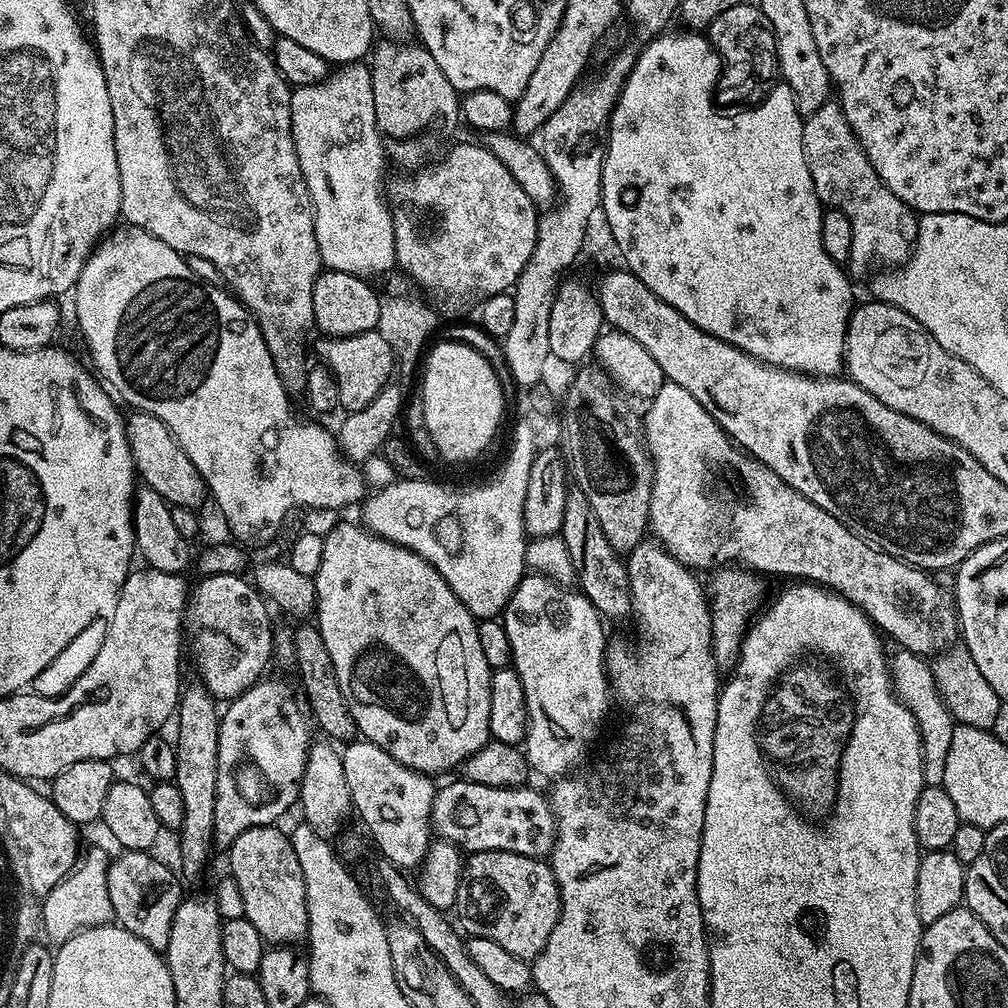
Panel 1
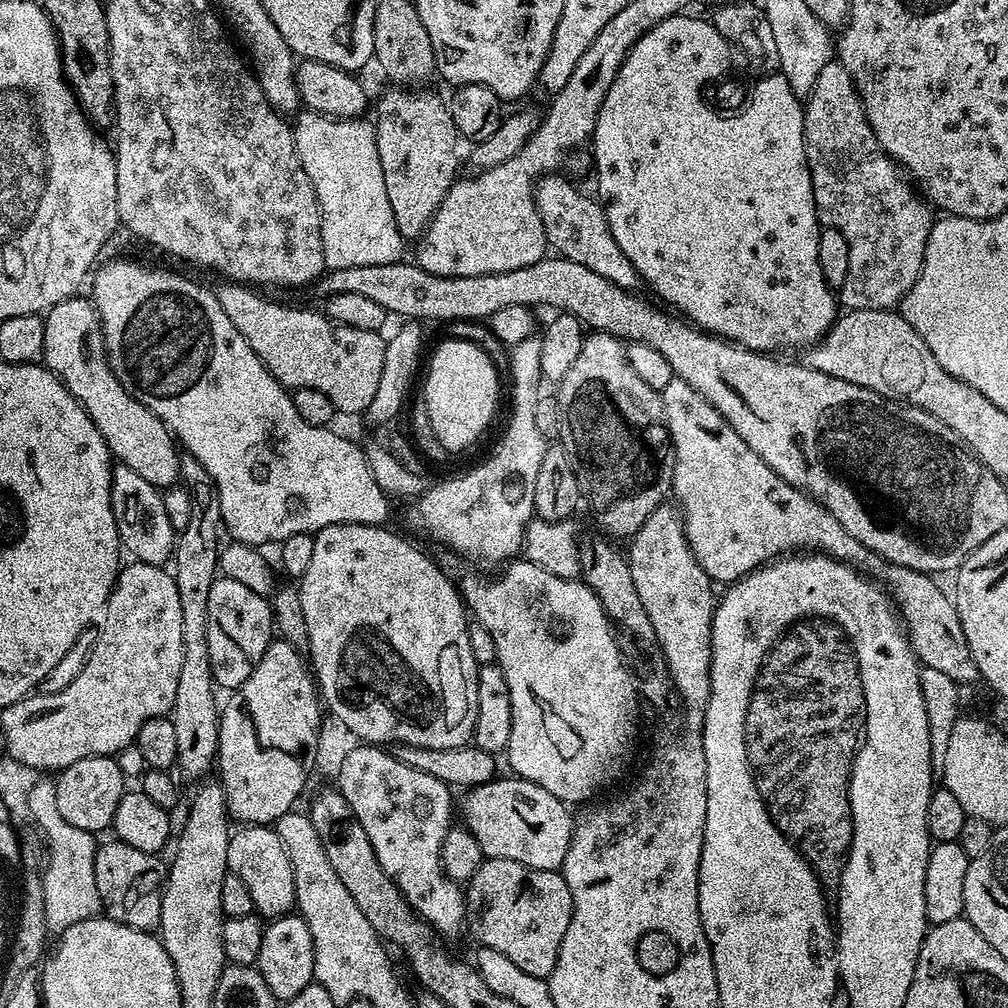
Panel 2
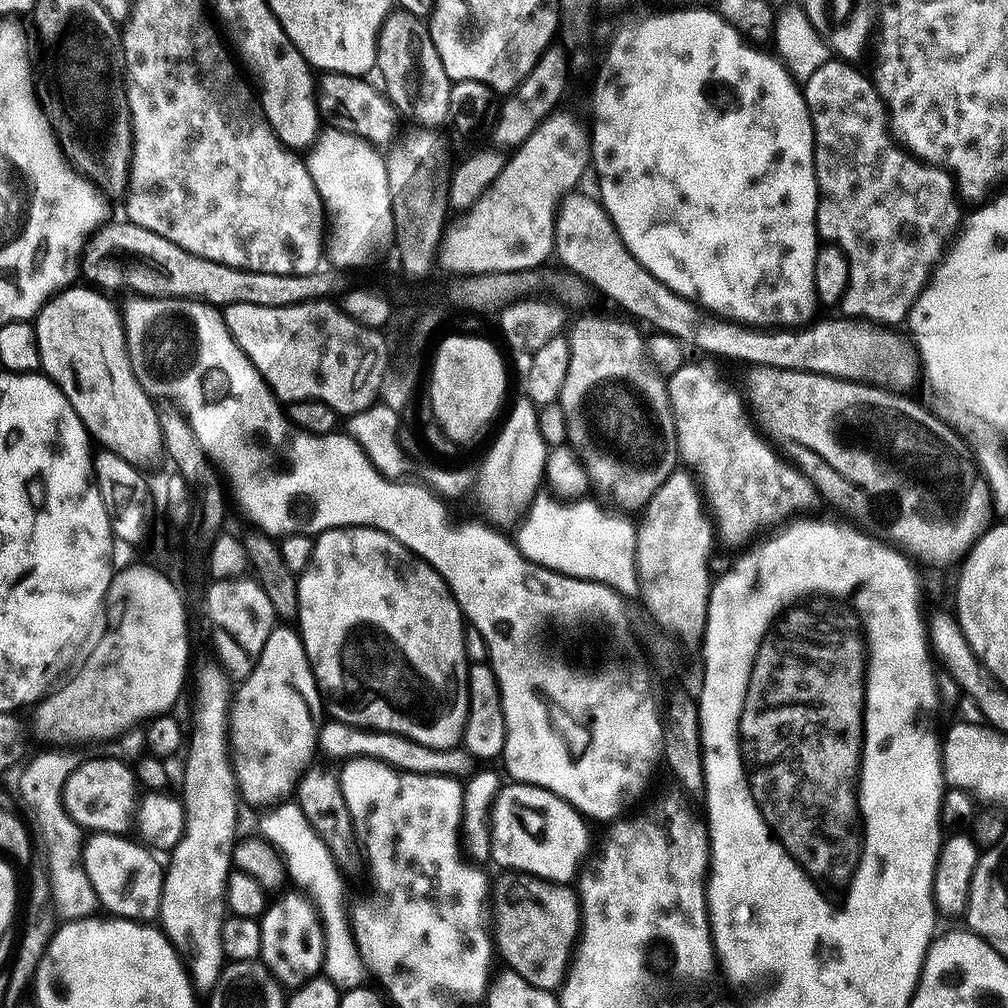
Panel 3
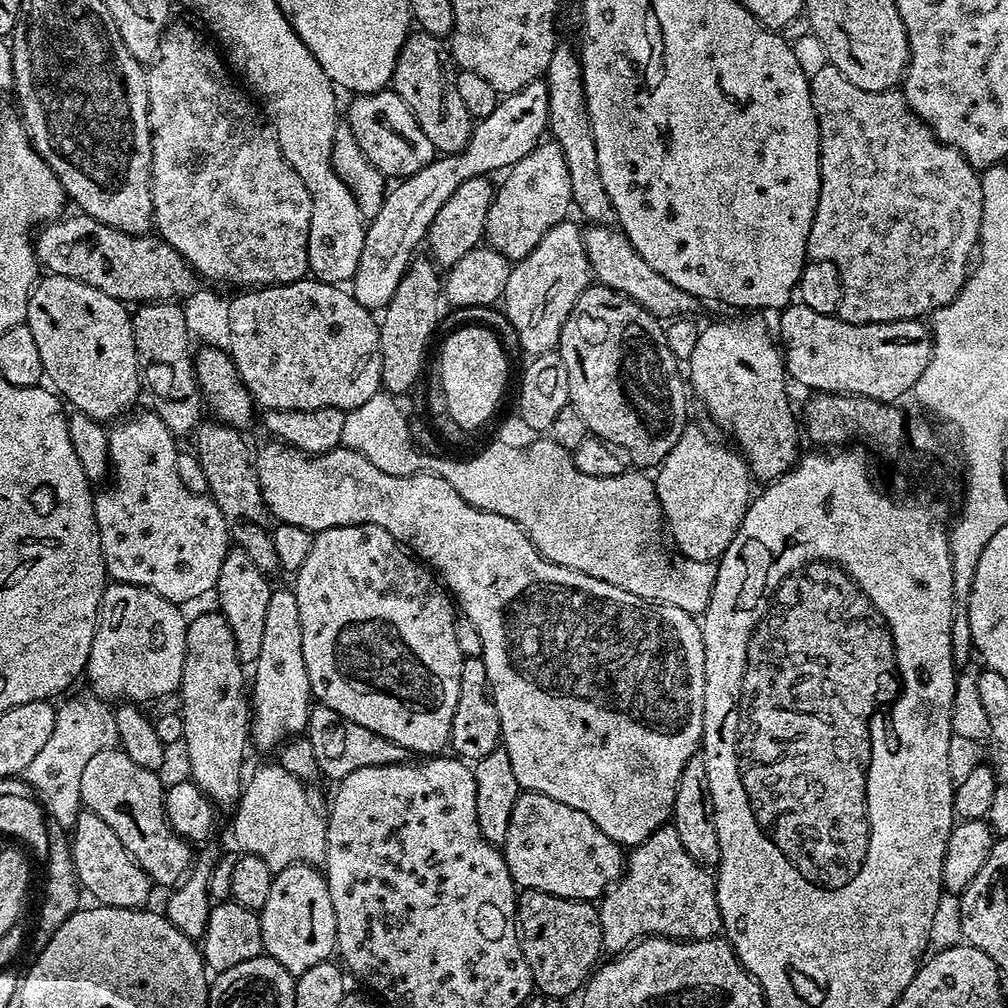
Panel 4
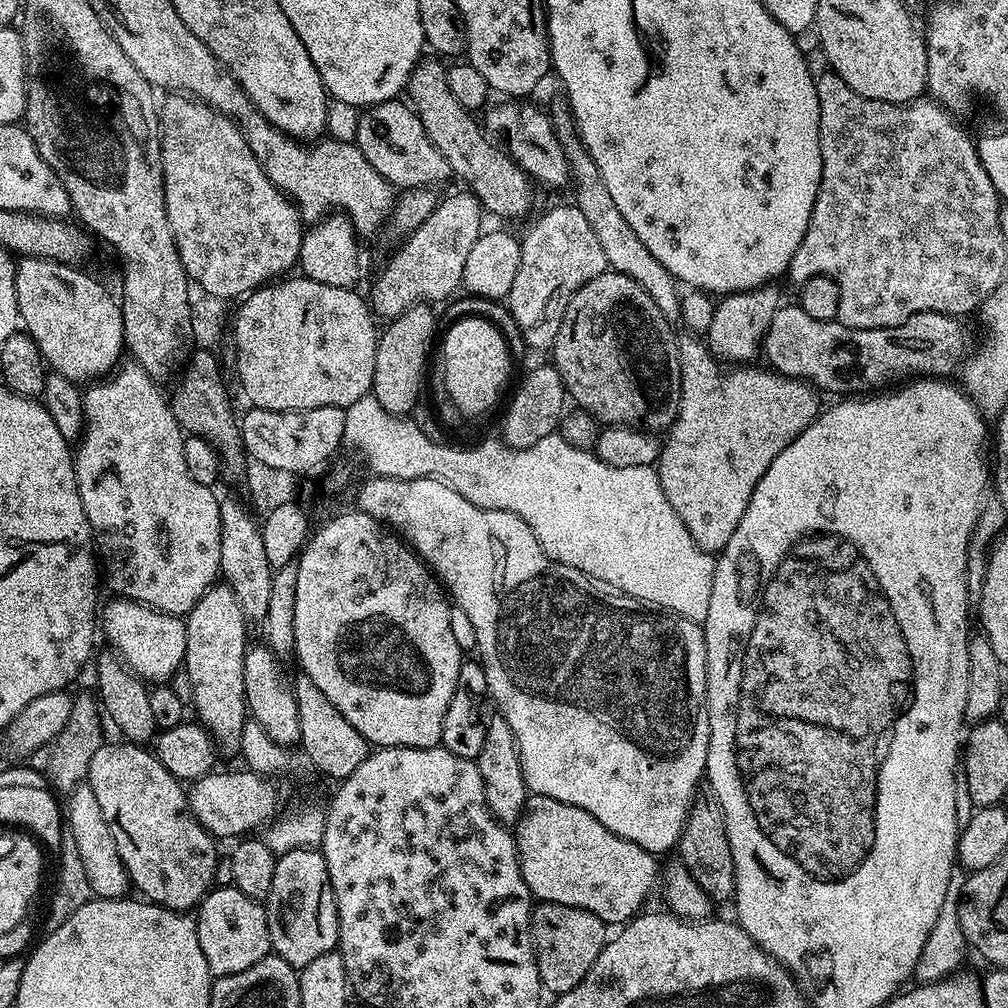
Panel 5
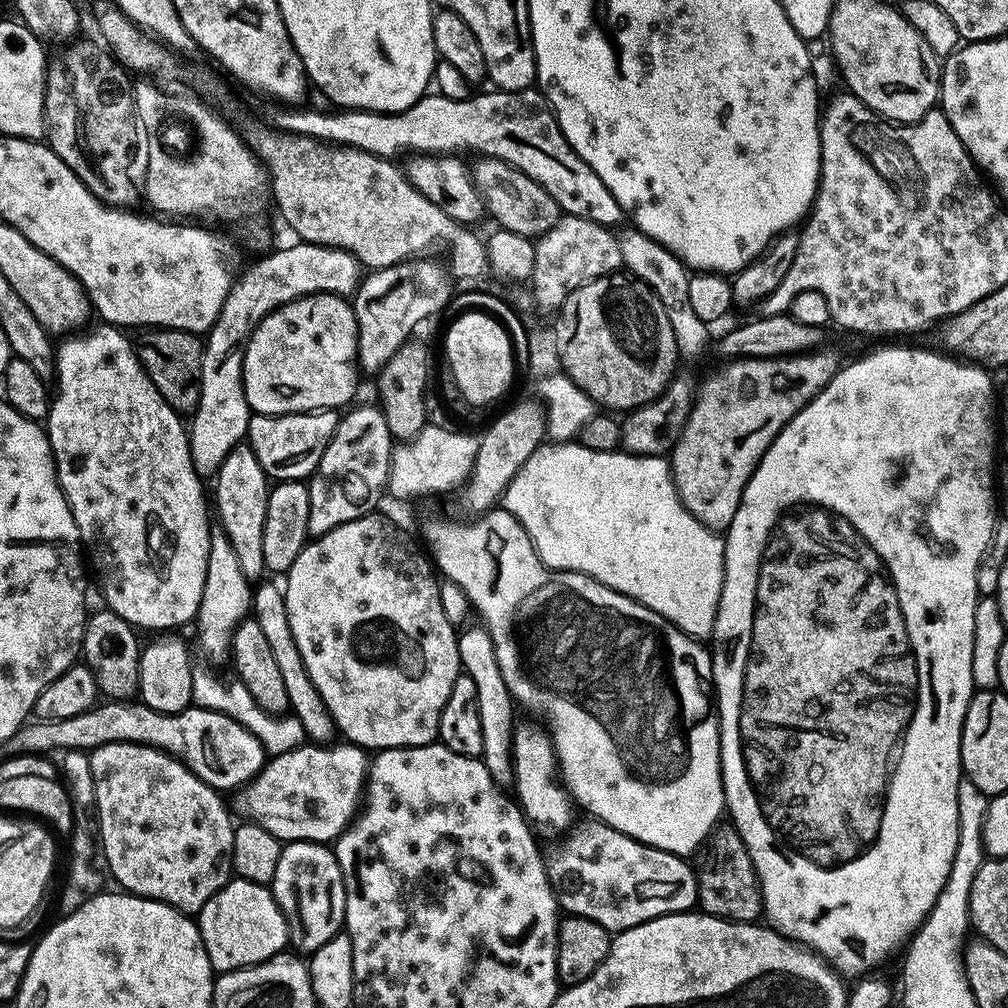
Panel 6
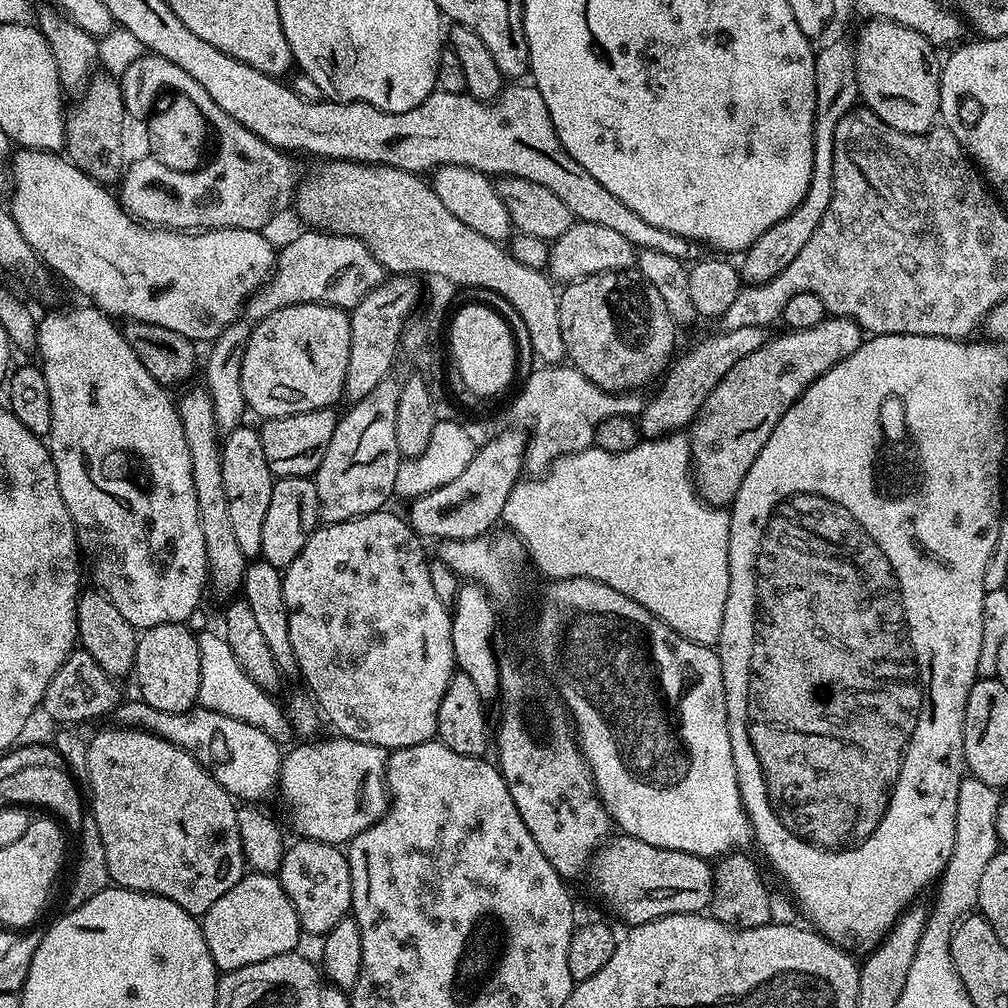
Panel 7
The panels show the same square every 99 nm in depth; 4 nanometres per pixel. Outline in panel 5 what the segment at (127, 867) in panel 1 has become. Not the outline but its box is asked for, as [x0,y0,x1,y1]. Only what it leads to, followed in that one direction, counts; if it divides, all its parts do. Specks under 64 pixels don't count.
[66,782,130,900]

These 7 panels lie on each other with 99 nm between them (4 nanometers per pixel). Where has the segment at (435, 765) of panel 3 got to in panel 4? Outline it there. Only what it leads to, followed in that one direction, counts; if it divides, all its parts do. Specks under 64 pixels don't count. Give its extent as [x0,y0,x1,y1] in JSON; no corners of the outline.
[306,703,410,782]

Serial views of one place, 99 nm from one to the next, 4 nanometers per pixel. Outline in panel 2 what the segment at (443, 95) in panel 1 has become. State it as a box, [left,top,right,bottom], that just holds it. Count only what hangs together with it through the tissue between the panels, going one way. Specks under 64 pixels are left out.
[376,86,458,241]

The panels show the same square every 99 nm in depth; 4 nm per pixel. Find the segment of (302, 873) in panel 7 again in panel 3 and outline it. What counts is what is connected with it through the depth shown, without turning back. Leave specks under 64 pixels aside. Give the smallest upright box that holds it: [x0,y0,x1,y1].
[259,890,324,989]

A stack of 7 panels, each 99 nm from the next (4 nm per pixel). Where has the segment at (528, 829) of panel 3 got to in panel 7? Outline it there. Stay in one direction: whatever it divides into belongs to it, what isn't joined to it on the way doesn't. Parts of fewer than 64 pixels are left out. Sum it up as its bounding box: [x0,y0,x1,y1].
[586,835,713,926]

